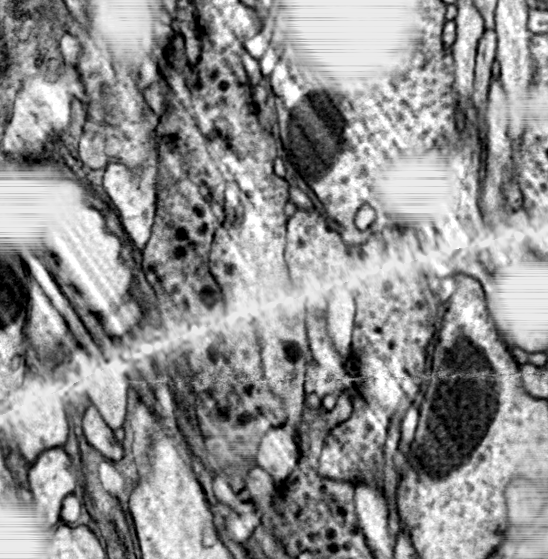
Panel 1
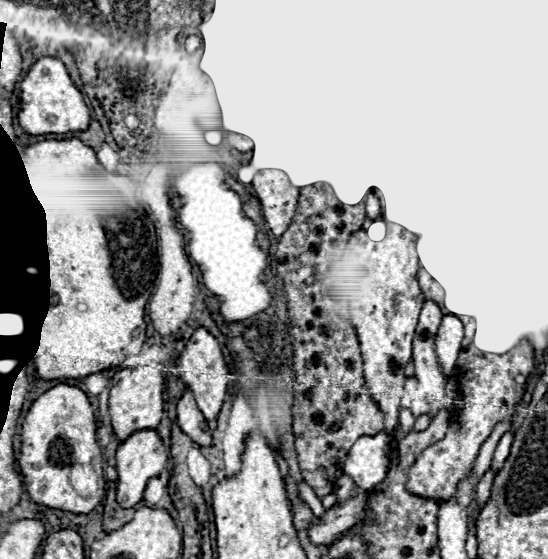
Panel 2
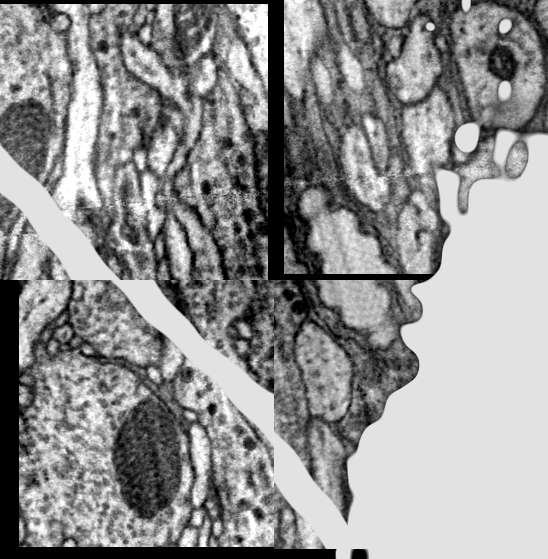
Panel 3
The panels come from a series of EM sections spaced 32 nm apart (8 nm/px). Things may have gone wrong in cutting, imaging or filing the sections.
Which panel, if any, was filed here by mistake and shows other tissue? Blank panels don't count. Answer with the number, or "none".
none

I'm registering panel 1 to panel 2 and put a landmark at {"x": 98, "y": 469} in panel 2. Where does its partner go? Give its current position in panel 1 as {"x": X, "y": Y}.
{"x": 13, "y": 495}

